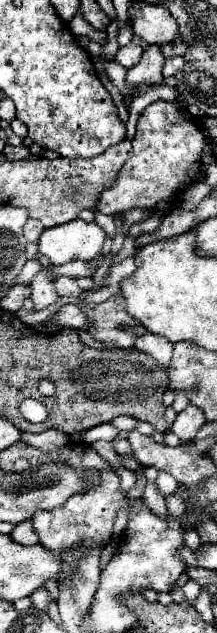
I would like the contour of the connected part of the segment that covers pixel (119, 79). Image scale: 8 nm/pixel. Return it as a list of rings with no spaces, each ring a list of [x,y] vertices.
[[[94,59],[94,63],[96,63],[96,65],[102,65],[102,67],[106,69],[110,81],[120,89],[120,93],[128,93],[128,87],[126,87],[126,81],[124,81],[124,79],[126,79],[126,71],[124,71],[122,65],[118,65],[116,61],[108,63],[108,61],[104,61],[104,59]]]

